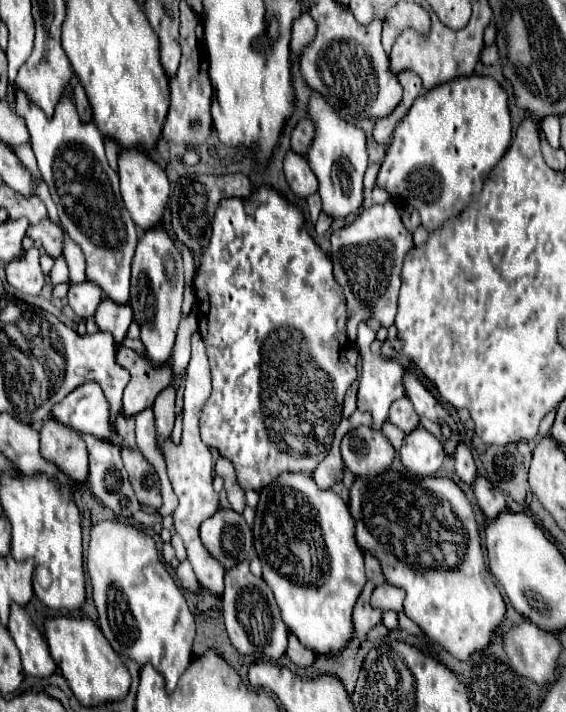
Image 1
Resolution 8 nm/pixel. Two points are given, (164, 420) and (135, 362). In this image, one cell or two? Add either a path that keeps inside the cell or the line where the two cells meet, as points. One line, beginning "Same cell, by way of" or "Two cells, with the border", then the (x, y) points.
Two cells, with the border (153, 408), (153, 405), (155, 404), (157, 397), (160, 394), (162, 394), (164, 390), (167, 390), (169, 387), (174, 388)

